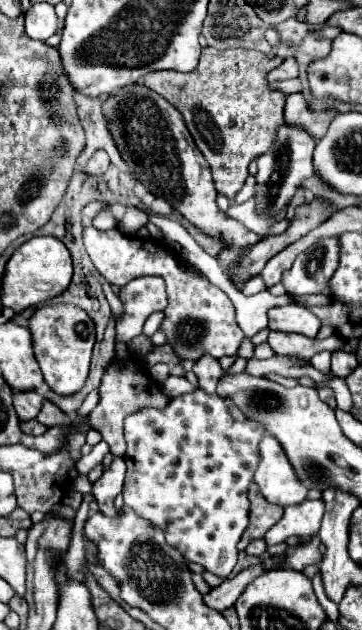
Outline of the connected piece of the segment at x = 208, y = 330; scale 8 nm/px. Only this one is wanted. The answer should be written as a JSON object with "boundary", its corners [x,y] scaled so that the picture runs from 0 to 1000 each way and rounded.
{"boundary":[[[257,359],[235,362],[235,394],[262,419],[268,432],[312,454],[340,457],[351,448],[384,438],[445,438],[461,454],[467,483],[456,489],[456,505],[445,511],[445,524],[461,533],[461,546],[500,571],[550,571],[555,565],[577,562],[588,568],[610,565],[655,565],[655,556],[677,537],[666,521],[649,508],[649,489],[627,467],[588,454],[555,429],[522,429],[517,422],[500,425],[500,413],[461,400],[450,381],[395,378],[395,390],[384,378],[351,375],[323,362],[273,368]]]}

